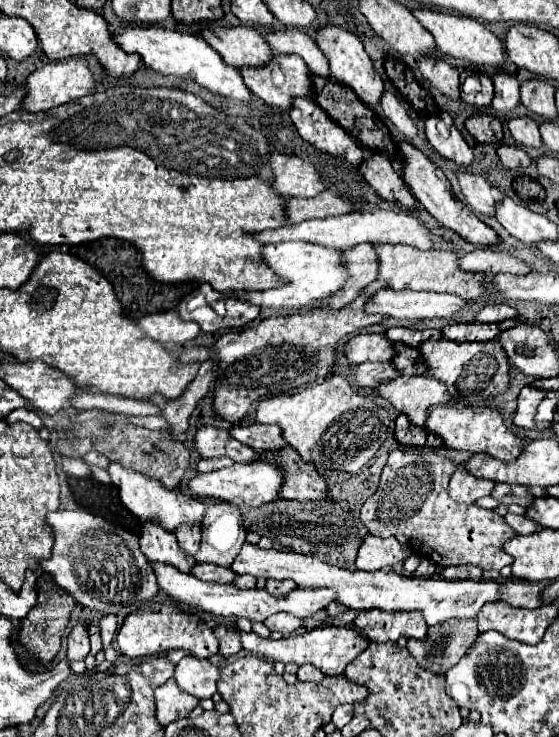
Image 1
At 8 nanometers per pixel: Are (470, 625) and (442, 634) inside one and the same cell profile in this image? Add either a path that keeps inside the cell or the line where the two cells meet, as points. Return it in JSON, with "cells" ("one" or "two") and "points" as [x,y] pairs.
{"cells":"one","points":[[456,629]]}

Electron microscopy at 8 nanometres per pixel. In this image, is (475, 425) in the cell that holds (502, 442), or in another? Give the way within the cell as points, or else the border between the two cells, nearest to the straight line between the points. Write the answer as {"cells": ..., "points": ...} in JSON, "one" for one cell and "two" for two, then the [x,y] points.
{"cells":"one","points":[[490,433]]}

